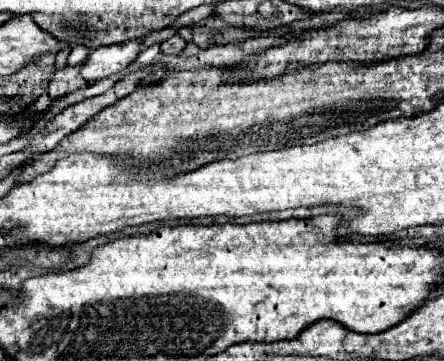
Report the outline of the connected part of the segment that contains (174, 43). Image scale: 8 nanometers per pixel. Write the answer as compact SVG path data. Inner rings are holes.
M174 35L174 37L166 39L166 41L162 41L160 49L162 49L162 53L174 53L174 55L178 55L184 49L184 39L178 37L178 35Z

